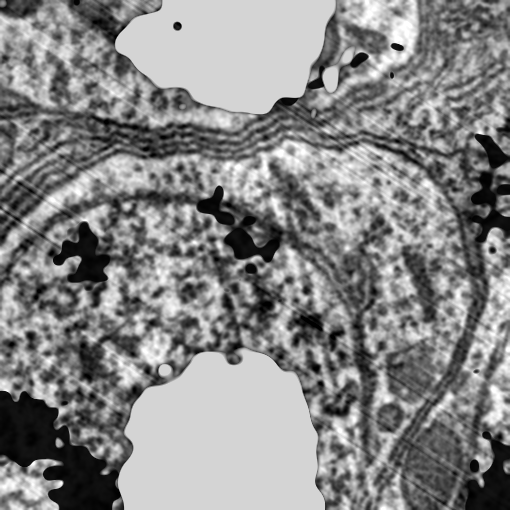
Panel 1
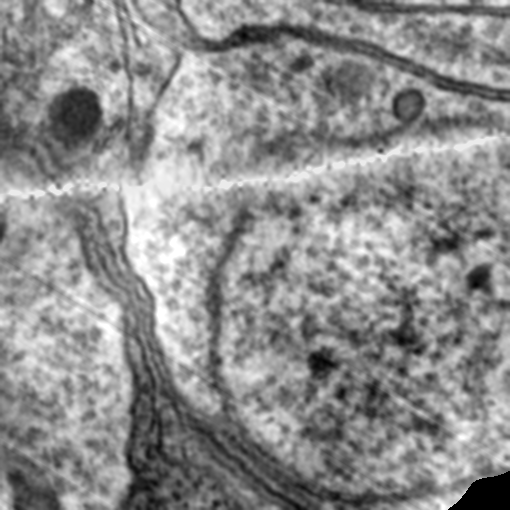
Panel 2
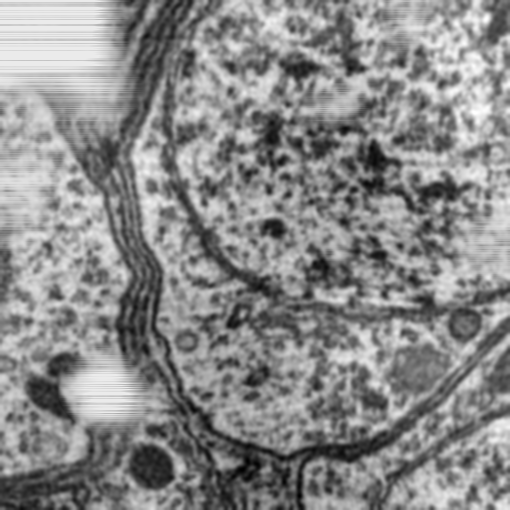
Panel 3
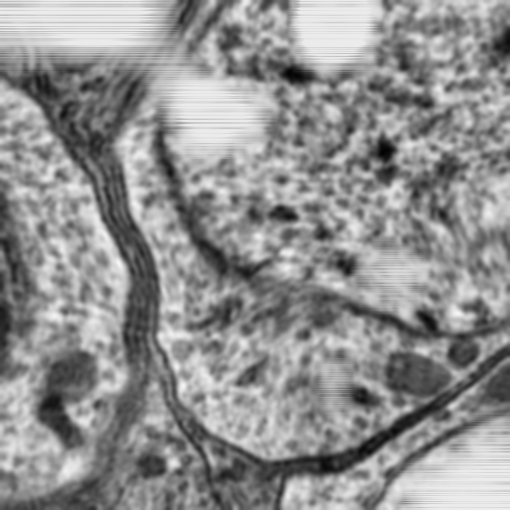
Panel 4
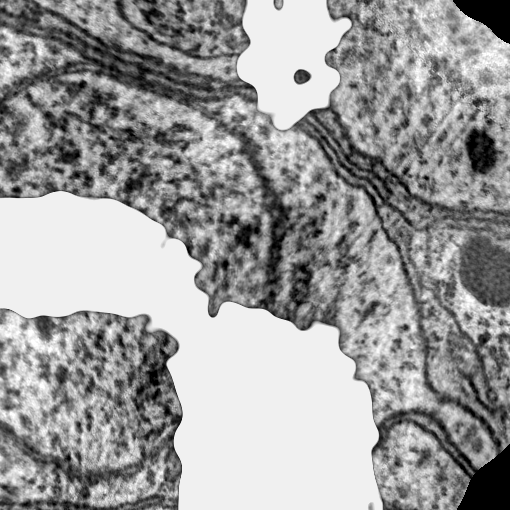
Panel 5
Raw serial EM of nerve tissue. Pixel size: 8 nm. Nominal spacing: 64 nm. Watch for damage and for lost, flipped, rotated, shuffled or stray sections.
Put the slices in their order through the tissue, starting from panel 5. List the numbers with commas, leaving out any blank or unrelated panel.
5, 2, 3, 4, 1

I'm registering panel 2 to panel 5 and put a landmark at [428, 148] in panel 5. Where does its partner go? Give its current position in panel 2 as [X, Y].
[37, 276]

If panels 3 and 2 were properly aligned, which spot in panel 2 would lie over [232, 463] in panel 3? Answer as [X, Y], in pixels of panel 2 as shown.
[145, 78]

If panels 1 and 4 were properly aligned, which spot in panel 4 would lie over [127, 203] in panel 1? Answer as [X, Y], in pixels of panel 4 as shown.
[165, 140]

